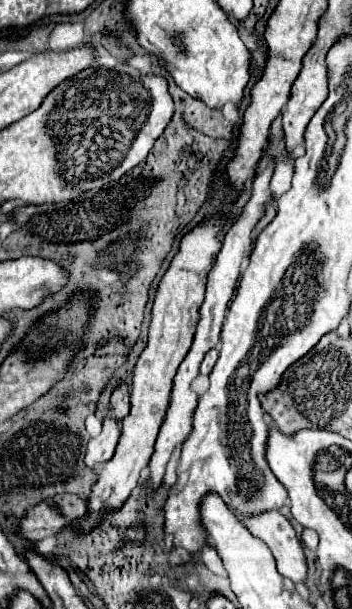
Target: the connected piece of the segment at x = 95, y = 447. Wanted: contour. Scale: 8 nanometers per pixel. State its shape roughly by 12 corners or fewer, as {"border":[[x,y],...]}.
{"border":[[105,416],[101,434],[91,438],[87,466],[99,468],[121,438],[119,420]]}

